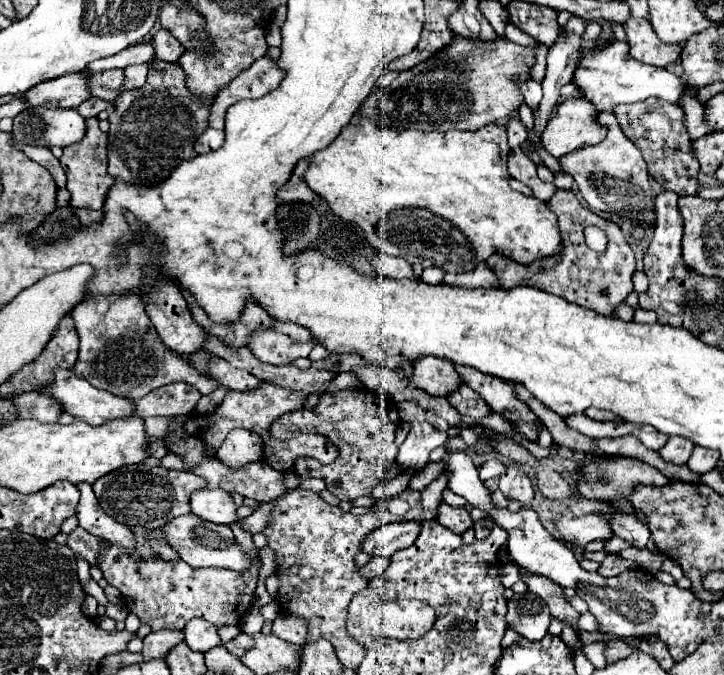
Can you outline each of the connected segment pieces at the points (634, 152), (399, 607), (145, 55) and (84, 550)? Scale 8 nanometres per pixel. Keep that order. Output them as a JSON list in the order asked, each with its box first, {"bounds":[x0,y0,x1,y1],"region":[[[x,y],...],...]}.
[{"bounds":[559,112,655,226],"region":[[[599,112],[597,120],[601,126],[609,128],[607,138],[595,146],[579,148],[571,154],[561,156],[559,158],[561,170],[575,178],[575,182],[579,184],[579,192],[591,210],[607,212],[607,204],[601,204],[601,200],[631,200],[631,210],[627,210],[629,218],[635,216],[641,224],[655,226],[655,204],[653,204],[653,194],[649,188],[647,164],[645,164],[641,152],[621,132],[613,112]]]},{"bounds":[378,599,435,640],"region":[[[415,599],[384,601],[380,605],[382,626],[378,636],[389,636],[397,640],[415,640],[431,630],[435,612],[425,602]]]},{"bounds":[85,44,155,72],"region":[[[137,44],[137,46],[131,46],[115,56],[109,56],[109,58],[103,58],[103,60],[95,60],[93,64],[89,64],[85,68],[85,72],[105,72],[105,70],[113,70],[113,68],[127,68],[131,64],[143,64],[143,62],[149,62],[155,58],[155,52],[153,52],[153,46],[151,44]]]},{"bounds":[67,526,107,566],"region":[[[79,526],[69,534],[69,540],[67,540],[67,546],[71,546],[75,556],[87,560],[89,566],[97,566],[97,556],[99,556],[101,544],[107,544],[107,542],[99,540],[97,536],[89,534],[87,530],[83,530]]]}]

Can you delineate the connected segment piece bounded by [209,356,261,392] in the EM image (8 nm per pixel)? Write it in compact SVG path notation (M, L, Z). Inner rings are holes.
M215 356L211 360L211 364L209 364L209 374L219 384L223 384L225 388L239 390L239 392L251 392L251 390L259 388L259 384L261 384L261 380L257 376L253 376L251 372L233 368L223 358L215 358Z

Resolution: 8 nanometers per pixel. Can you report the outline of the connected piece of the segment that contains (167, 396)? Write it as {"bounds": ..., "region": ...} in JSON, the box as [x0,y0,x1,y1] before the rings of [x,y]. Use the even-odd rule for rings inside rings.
{"bounds":[133,382,201,416],"region":[[[173,382],[169,386],[161,386],[147,396],[133,400],[135,416],[175,416],[187,414],[195,408],[197,400],[201,398],[199,390],[187,382]]]}

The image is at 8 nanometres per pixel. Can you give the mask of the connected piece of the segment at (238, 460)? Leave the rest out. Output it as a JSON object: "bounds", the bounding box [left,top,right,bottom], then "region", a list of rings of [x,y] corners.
{"bounds":[217,430,261,468],"region":[[[231,430],[225,442],[221,444],[217,458],[231,468],[239,468],[249,462],[257,462],[261,460],[261,438],[255,436],[255,432]]]}

